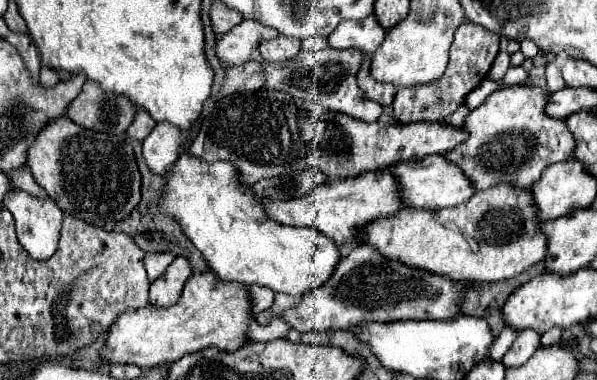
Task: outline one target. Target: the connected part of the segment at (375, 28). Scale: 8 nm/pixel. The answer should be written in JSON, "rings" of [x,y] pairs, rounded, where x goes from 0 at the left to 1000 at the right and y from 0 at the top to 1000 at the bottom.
{"rings":[[[616,42],[603,58],[573,58],[553,95],[549,116],[566,132],[596,126],[610,142],[630,137],[630,126],[643,105],[643,74],[630,53],[630,42]]]}

